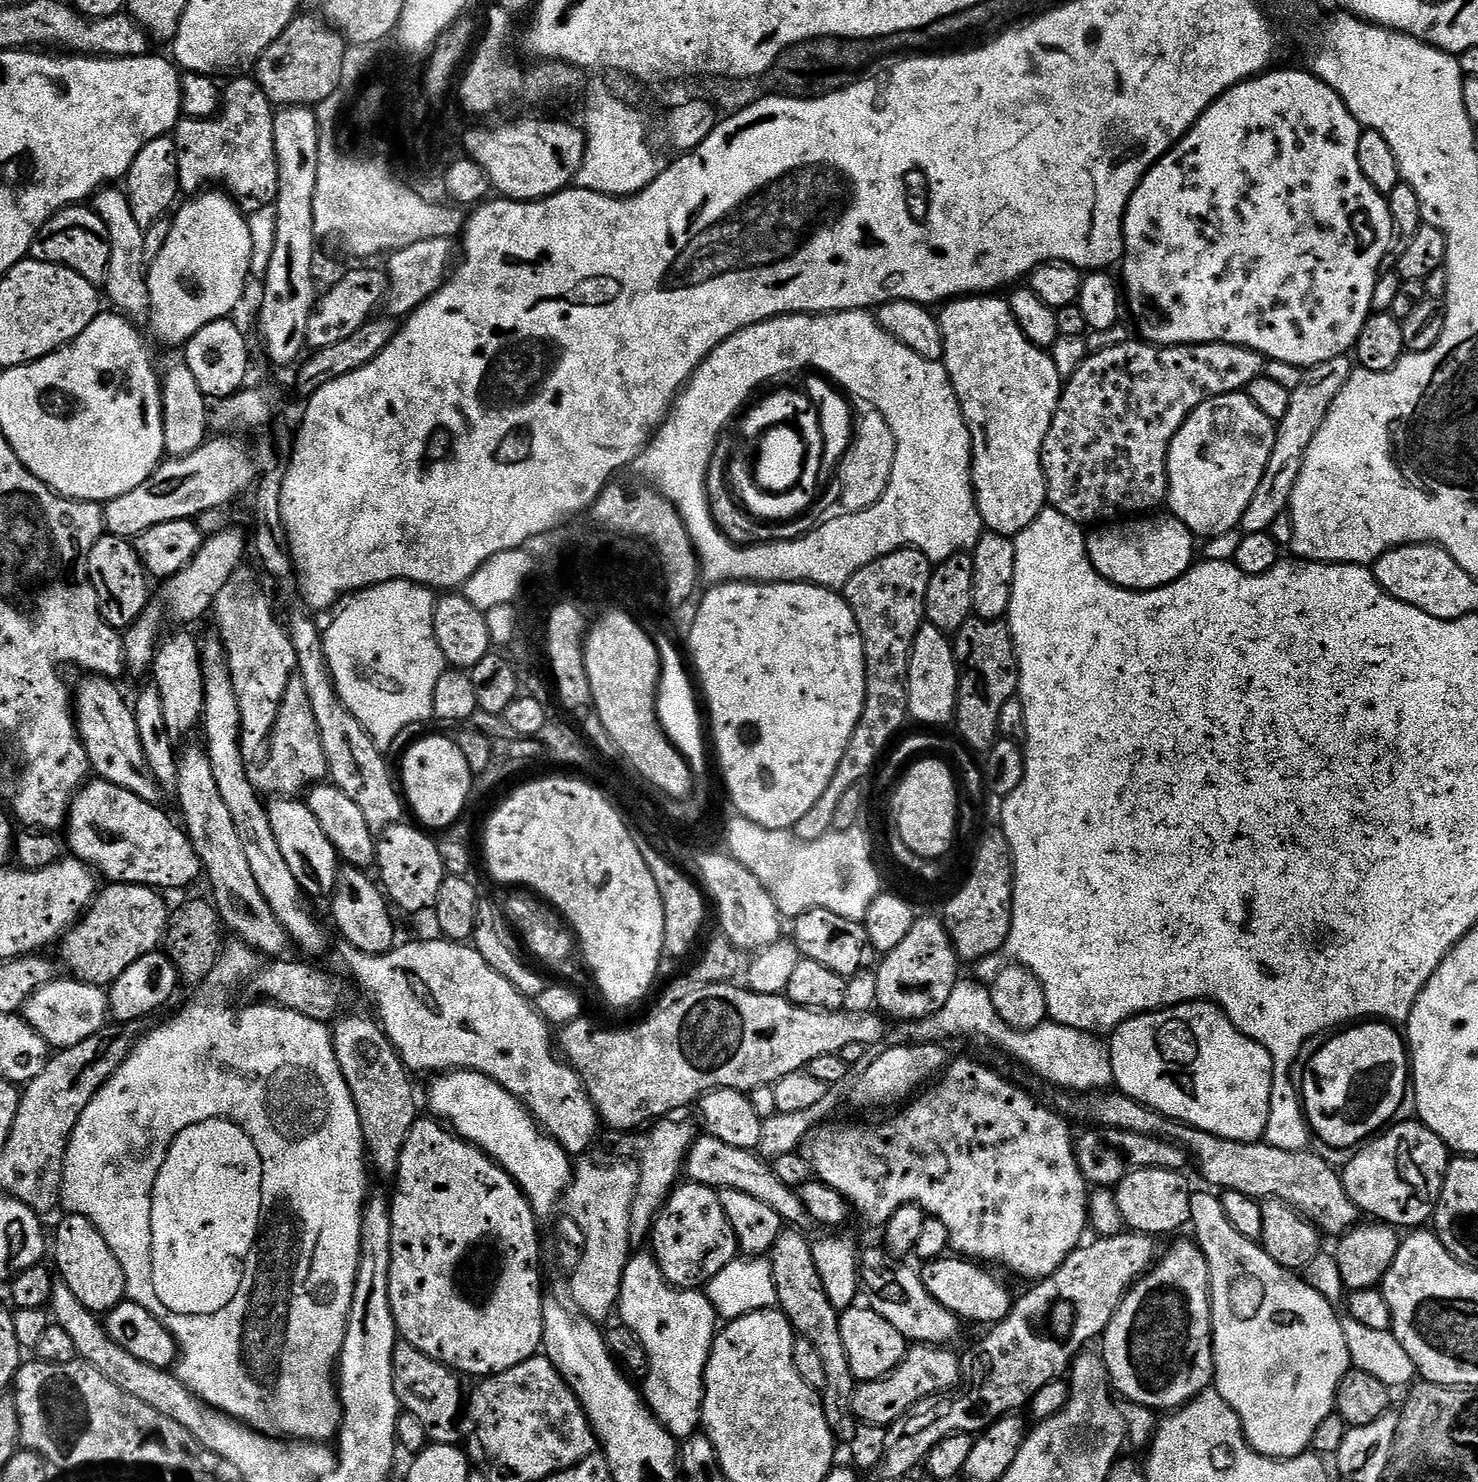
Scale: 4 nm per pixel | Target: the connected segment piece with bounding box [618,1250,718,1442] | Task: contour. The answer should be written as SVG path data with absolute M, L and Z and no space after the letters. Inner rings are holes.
M633 1251L622 1274L619 1316L619 1323L638 1337L648 1355L642 1396L652 1415L677 1441L697 1435L704 1410L704 1371L718 1331L718 1317L707 1295L669 1284L651 1251Z

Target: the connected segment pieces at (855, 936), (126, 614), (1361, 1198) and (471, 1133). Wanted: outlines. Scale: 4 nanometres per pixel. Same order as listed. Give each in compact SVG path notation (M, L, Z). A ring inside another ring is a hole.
M815 908L795 917L793 924L796 925L790 936L801 957L826 966L826 970L834 970L834 974L845 978L856 976L859 972L869 971L877 963L876 947L870 942L870 934L866 934L861 921L842 918L842 914Z
M105 534L91 544L88 555L88 577L98 594L98 606L105 622L117 630L127 630L143 614L150 603L148 583L150 577L138 558L135 543L123 536Z
M1411 1119L1405 1124L1393 1123L1387 1130L1381 1131L1375 1139L1365 1143L1359 1149L1361 1152L1342 1168L1344 1192L1355 1202L1361 1213L1373 1221L1390 1224L1400 1230L1419 1229L1427 1225L1424 1224L1427 1220L1429 1223L1435 1217L1436 1203L1450 1159L1450 1149L1442 1142L1442 1138L1438 1138L1438 1134L1421 1124L1419 1119Z
M453 1070L451 1072L442 1072L433 1075L431 1080L432 1085L428 1088L428 1108L432 1111L429 1113L431 1113L435 1119L443 1122L447 1125L447 1127L451 1128L461 1140L467 1140L468 1143L473 1144L475 1148L481 1148L487 1156L497 1164L498 1167L504 1168L506 1170L506 1174L510 1174L512 1176L512 1181L514 1181L514 1183L519 1186L522 1191L524 1191L524 1197L530 1202L532 1211L536 1213L537 1217L544 1218L544 1216L550 1215L555 1208L559 1209L561 1207L564 1194L568 1191L568 1185L572 1183L574 1175L573 1157L567 1152L567 1150L565 1150L565 1148L561 1146L561 1144L558 1143L558 1141L552 1139L552 1137L549 1136L539 1124L537 1124L534 1117L532 1117L532 1115L528 1112L528 1109L525 1108L519 1100L517 1100L514 1094L510 1094L501 1084L494 1082L489 1078L489 1076L483 1076L481 1072Z

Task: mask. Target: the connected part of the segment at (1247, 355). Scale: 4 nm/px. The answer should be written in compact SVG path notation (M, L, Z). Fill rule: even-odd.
M1129 338L1124 344L1101 348L1088 354L1071 377L1066 380L1060 393L1060 404L1056 407L1054 422L1046 434L1046 442L1042 446L1042 466L1048 487L1048 504L1066 518L1070 518L1081 526L1096 526L1101 522L1112 522L1117 518L1132 518L1137 514L1148 514L1159 504L1163 505L1168 499L1168 451L1172 445L1174 434L1186 422L1186 418L1202 402L1215 396L1228 396L1231 392L1247 390L1250 382L1264 376L1266 358L1246 346L1233 344L1179 344L1169 348L1161 348L1159 344L1149 344L1139 338Z

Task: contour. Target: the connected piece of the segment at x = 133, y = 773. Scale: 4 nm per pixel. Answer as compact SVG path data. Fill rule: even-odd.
M91 674L83 677L84 681L74 688L74 715L76 731L88 755L89 769L99 779L114 782L130 794L138 794L146 802L159 805L162 789L150 766L144 763L142 740L138 738L138 722L133 705L124 701L120 688L113 679Z

